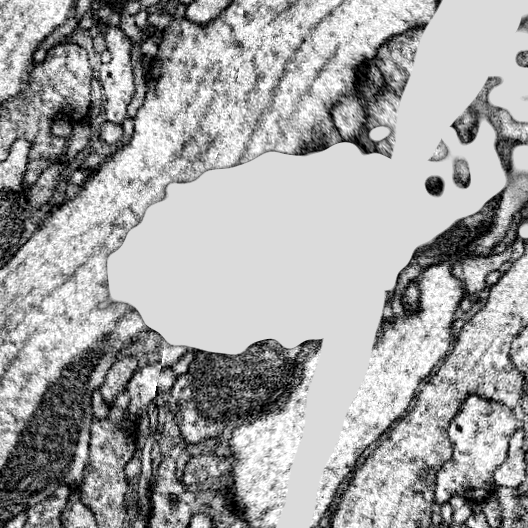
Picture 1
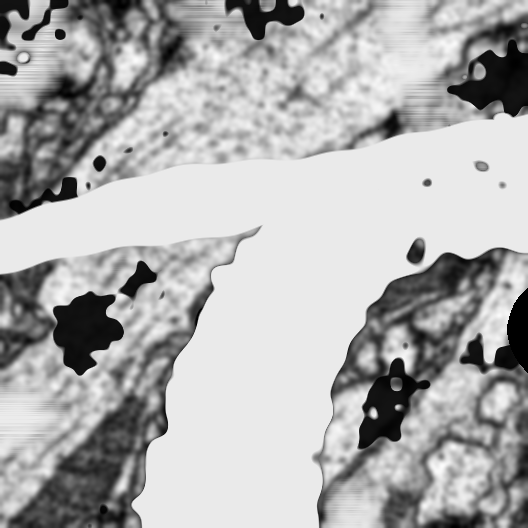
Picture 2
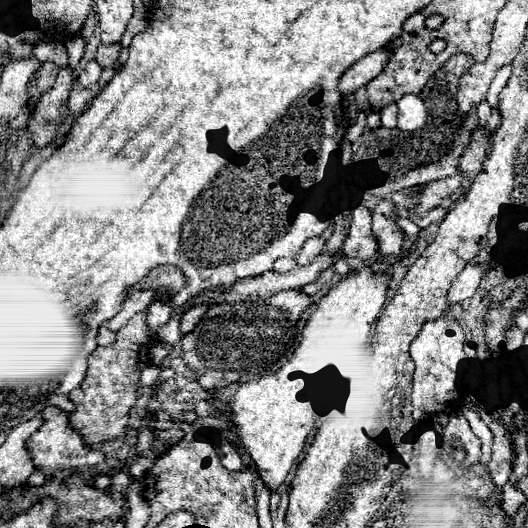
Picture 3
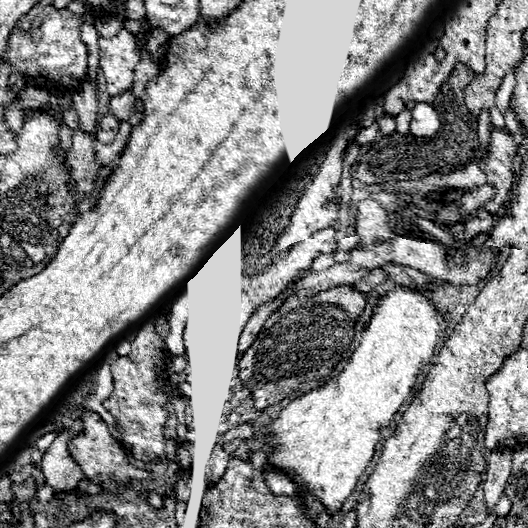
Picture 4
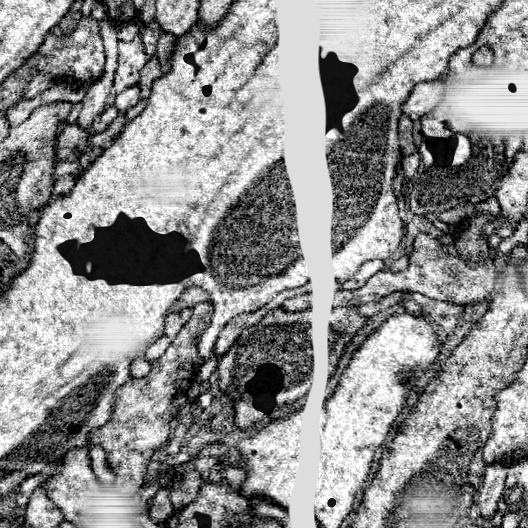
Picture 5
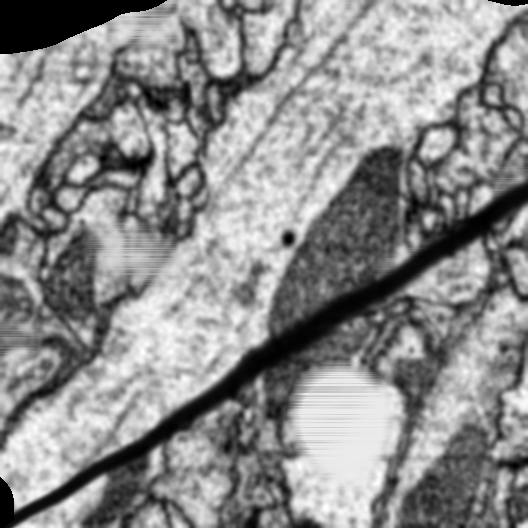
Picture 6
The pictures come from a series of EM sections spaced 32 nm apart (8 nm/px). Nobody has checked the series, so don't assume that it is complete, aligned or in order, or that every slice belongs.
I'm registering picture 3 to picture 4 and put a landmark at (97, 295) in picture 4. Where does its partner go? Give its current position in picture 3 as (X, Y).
(66, 257)

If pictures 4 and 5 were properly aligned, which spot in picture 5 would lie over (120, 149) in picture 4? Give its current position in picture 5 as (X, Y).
(109, 137)

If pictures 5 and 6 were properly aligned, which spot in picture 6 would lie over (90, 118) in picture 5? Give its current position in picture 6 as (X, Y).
(151, 206)

